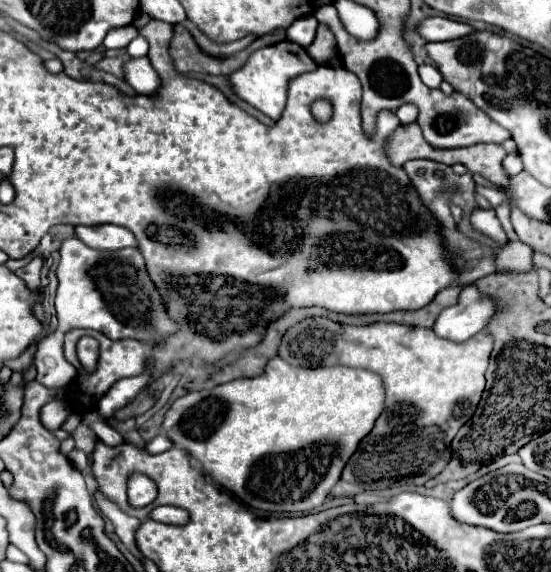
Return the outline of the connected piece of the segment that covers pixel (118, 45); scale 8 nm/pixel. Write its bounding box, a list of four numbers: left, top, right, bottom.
[104,25,138,49]

